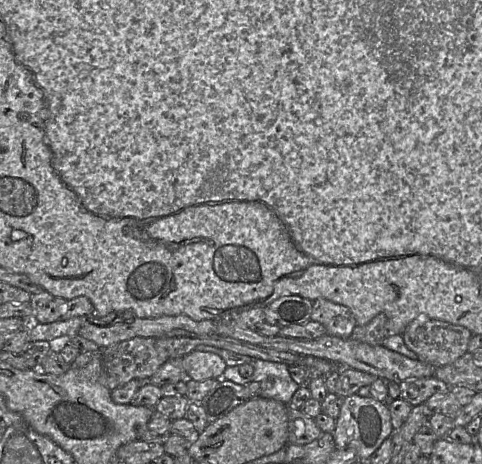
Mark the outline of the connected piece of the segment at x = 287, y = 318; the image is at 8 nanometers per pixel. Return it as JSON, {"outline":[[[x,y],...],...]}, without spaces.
{"outline":[[[298,295],[283,296],[264,308],[265,322],[279,327],[304,324],[311,318],[313,301]]]}

